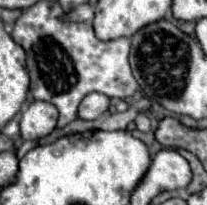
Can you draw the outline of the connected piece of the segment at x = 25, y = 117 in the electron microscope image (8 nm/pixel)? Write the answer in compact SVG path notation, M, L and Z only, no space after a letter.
M32 101L20 113L22 139L38 139L48 135L56 127L58 111L48 101Z

